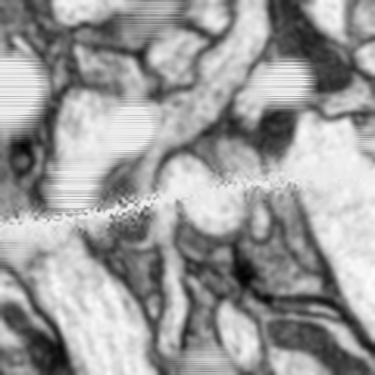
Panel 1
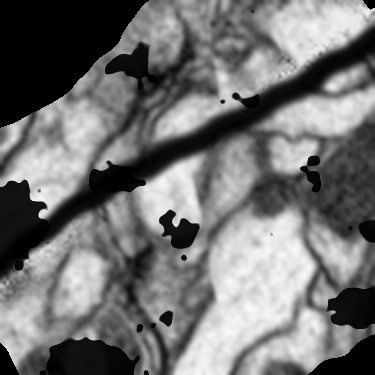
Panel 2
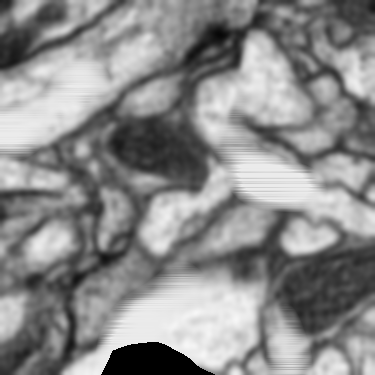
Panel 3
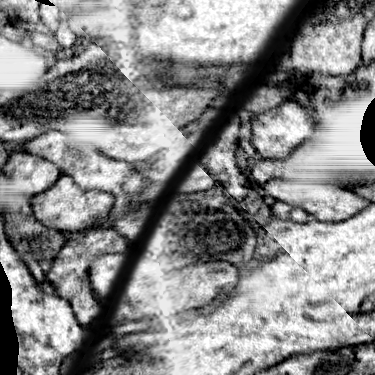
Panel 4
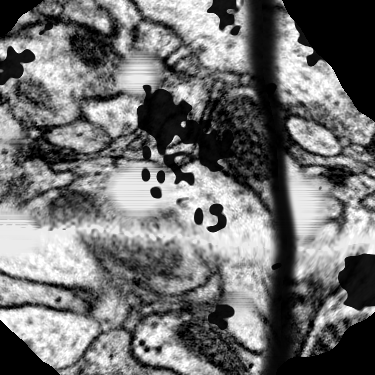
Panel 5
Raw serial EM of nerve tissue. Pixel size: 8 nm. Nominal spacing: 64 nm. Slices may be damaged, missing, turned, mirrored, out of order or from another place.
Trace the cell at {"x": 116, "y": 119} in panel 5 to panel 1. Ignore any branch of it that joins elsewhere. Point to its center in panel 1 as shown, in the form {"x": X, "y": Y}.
{"x": 238, "y": 337}

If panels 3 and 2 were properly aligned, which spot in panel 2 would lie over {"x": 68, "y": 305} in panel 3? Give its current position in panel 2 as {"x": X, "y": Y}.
{"x": 142, "y": 319}

